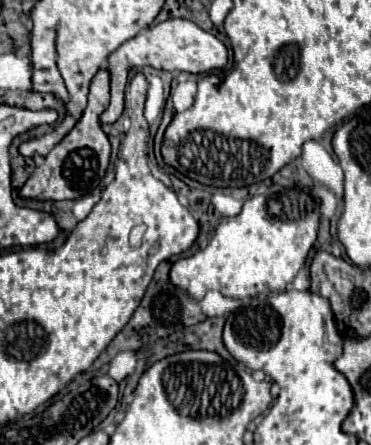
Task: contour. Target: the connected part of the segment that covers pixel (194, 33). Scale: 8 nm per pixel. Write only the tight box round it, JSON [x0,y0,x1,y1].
[101,18,227,124]

